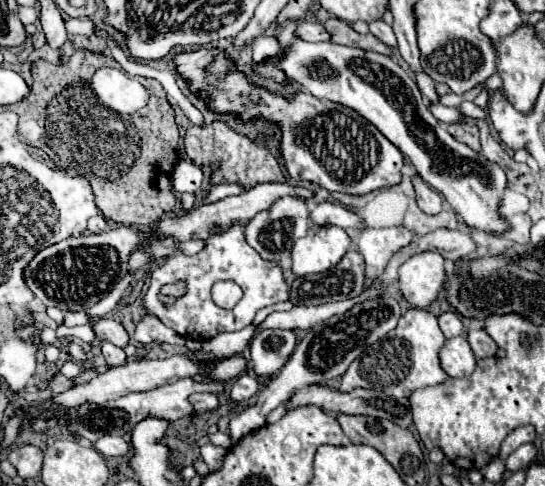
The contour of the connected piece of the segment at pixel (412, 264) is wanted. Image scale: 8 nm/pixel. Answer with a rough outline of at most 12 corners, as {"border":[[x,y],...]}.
{"border":[[439,252],[411,256],[399,268],[401,294],[427,308],[443,288]]}

